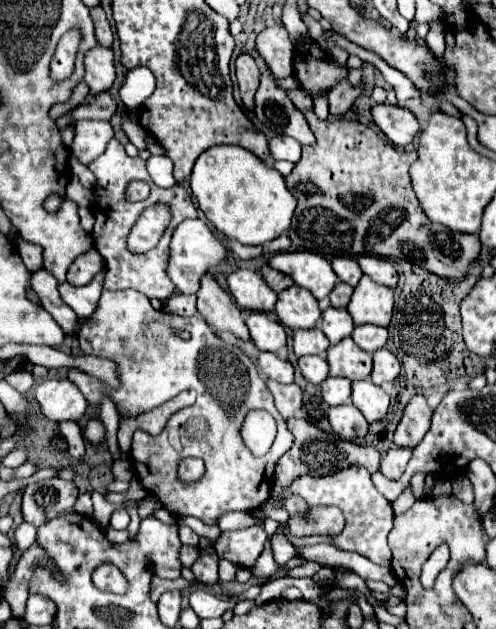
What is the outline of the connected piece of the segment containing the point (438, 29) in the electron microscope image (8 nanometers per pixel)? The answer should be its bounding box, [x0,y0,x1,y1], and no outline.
[426,21,446,57]

